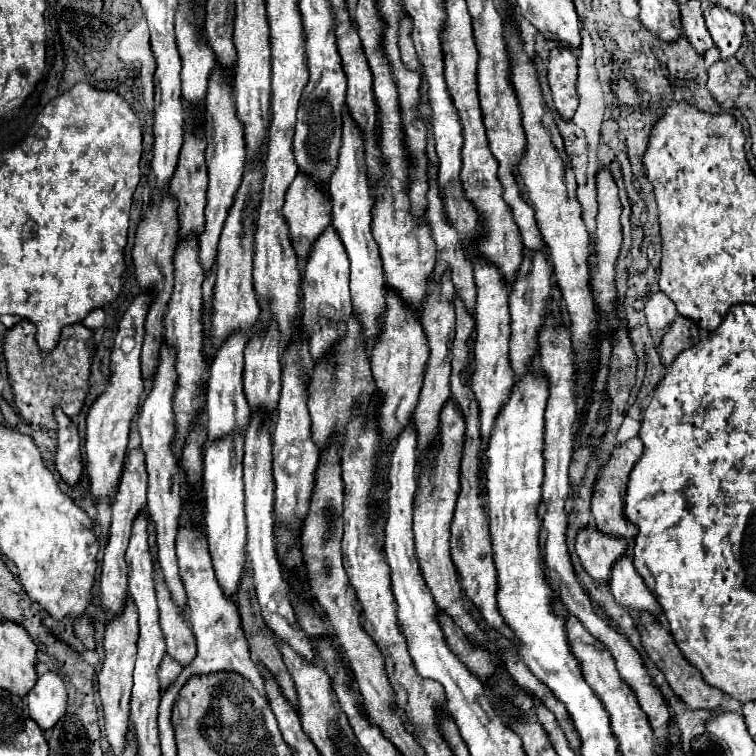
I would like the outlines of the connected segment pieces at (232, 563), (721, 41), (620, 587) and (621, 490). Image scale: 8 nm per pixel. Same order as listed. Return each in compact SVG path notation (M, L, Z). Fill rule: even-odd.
M224 438L222 442L212 442L204 450L204 530L210 544L212 564L216 570L216 578L226 590L226 594L234 596L238 590L238 582L242 578L242 570L248 564L246 558L246 522L244 512L243 482L243 446L244 438Z
M712 6L712 8L704 10L704 20L706 20L708 32L710 32L714 44L720 48L722 60L734 56L738 52L742 36L744 36L742 18L720 6Z
M626 554L626 558L618 558L618 562L614 564L614 570L610 574L610 588L616 602L622 604L626 610L648 610L654 616L660 616L662 610L644 584L642 576L636 572L632 554Z
M632 438L624 444L618 444L612 450L610 460L598 470L596 484L594 484L594 494L592 494L592 514L594 514L598 530L602 530L606 534L622 536L622 538L634 538L638 534L636 526L632 522L628 522L626 516L624 516L624 496L626 496L626 484L628 484L630 470L634 468L634 464L640 456L642 456L642 440Z

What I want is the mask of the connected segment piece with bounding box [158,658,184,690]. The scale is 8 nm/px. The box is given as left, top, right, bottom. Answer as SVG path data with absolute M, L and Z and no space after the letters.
M164 658L164 660L162 660L162 664L160 664L160 672L158 672L162 690L166 690L166 688L178 678L178 674L182 672L182 668L184 668L184 666L178 664L178 662L174 662L172 658Z

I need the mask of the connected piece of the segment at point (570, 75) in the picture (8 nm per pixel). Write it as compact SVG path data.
M558 46L550 52L548 62L548 82L554 96L554 106L564 120L572 120L578 108L578 92L576 92L576 56L570 48Z

